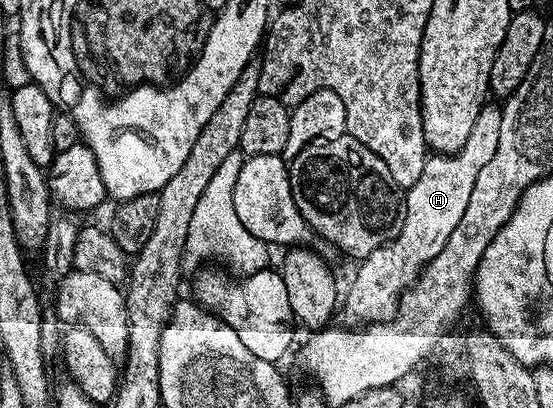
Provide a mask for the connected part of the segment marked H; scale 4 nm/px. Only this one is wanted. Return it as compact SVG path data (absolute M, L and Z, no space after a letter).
M496 102L485 103L483 110L478 114L478 122L474 122L474 130L466 140L462 150L451 154L432 154L427 157L422 174L418 182L410 186L403 193L404 221L394 239L388 240L374 254L363 257L359 261L360 269L348 288L348 297L343 297L342 312L352 320L361 320L361 325L371 326L382 324L395 318L400 308L400 297L416 283L424 267L450 242L450 234L454 234L454 226L462 222L462 214L466 214L466 206L470 206L470 194L474 190L474 182L478 182L478 170L494 158L494 150L498 150L498 134L502 134L502 118L504 117L501 105Z

